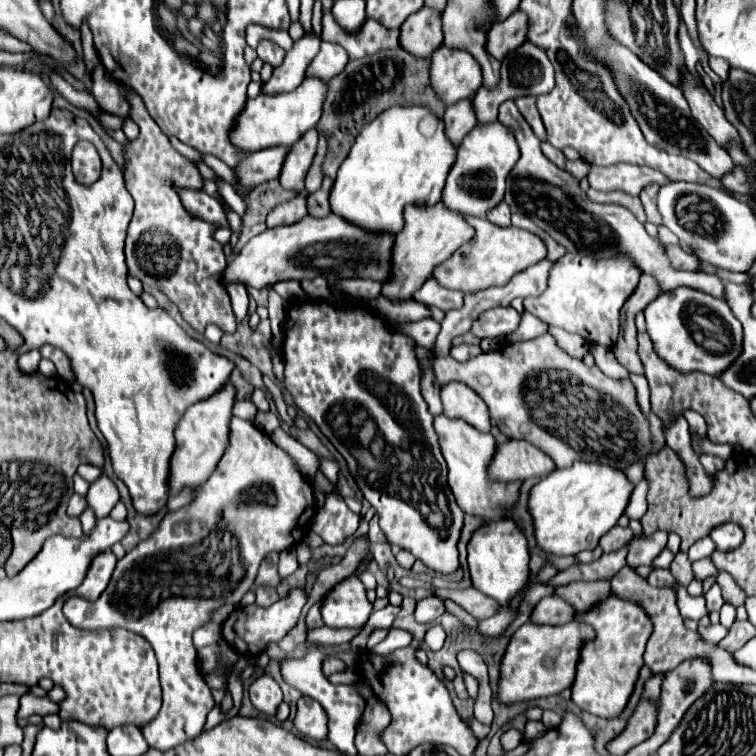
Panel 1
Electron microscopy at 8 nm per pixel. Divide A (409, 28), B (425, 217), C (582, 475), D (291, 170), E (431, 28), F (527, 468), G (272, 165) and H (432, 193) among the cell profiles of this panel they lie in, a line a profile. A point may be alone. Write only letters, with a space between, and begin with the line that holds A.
A E
B
C
D
F
G
H

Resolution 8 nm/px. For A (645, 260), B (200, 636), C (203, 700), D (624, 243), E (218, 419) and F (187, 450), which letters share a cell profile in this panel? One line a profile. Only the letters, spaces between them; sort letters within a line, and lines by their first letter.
A D
B
C
E F

